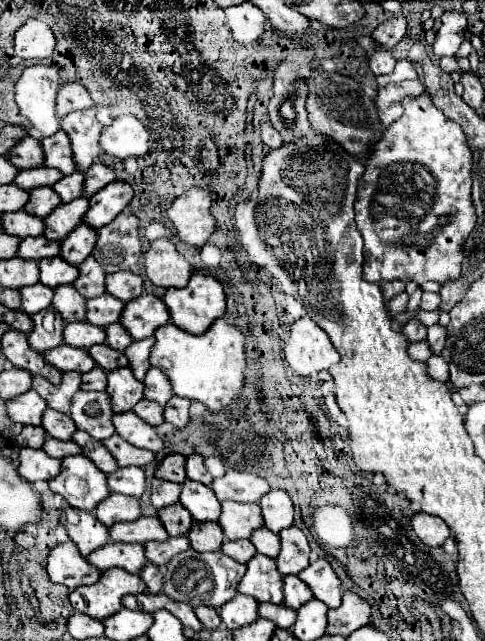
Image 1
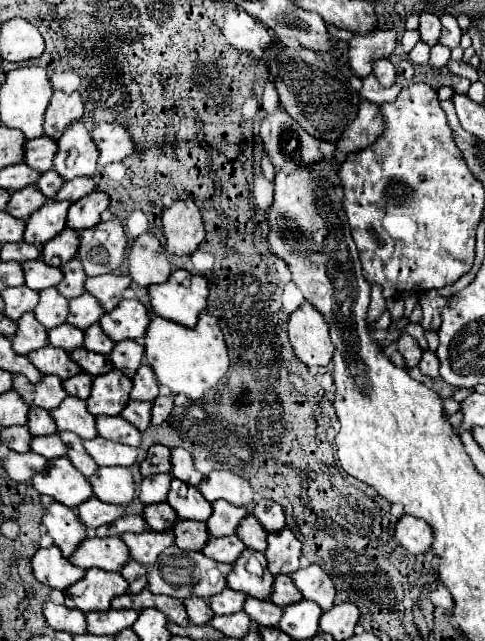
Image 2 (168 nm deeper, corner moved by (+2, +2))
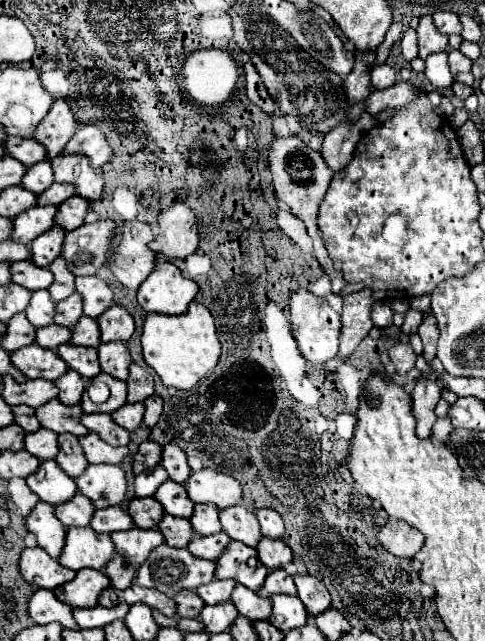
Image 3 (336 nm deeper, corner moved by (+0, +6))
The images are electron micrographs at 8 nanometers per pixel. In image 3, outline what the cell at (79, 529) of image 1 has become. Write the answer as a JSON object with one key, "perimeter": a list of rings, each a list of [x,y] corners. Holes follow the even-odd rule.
{"perimeter":[[[39,501],[27,517],[27,529],[37,535],[39,547],[43,547],[51,557],[61,557],[61,549],[65,547],[65,527],[57,521],[53,505]]]}

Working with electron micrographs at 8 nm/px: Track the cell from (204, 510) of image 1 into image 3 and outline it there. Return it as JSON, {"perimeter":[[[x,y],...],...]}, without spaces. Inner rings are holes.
{"perimeter":[[[165,481],[157,489],[155,499],[163,505],[165,513],[169,513],[173,517],[189,519],[193,515],[193,505],[195,503],[189,501],[189,495],[185,493],[185,487],[183,485],[177,485],[175,481]]]}

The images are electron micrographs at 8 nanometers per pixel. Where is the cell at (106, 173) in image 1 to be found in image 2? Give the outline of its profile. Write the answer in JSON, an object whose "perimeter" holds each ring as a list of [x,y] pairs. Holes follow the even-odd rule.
{"perimeter":[[[77,177],[77,179],[71,179],[71,181],[65,181],[63,187],[57,191],[57,195],[53,197],[53,201],[79,201],[81,197],[89,195],[91,191],[95,189],[95,181],[93,179],[83,179],[83,177]]]}

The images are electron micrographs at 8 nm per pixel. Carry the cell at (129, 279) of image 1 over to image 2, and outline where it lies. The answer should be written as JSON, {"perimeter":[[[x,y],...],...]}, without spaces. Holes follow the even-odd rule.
{"perimeter":[[[99,275],[89,277],[85,281],[85,291],[91,293],[103,307],[105,313],[115,309],[121,301],[121,291],[131,285],[131,279],[127,275]]]}

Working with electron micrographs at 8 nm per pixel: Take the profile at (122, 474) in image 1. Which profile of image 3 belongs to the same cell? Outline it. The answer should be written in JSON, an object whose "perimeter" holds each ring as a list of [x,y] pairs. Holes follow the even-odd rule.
{"perimeter":[[[89,465],[75,483],[79,493],[89,497],[97,509],[121,505],[127,493],[125,471],[119,465]]]}

